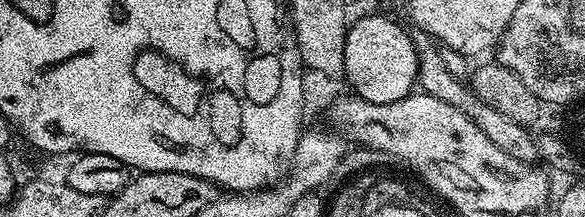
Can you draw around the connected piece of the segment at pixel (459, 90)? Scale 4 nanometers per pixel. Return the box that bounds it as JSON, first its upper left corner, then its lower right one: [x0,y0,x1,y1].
[412,30,536,164]

